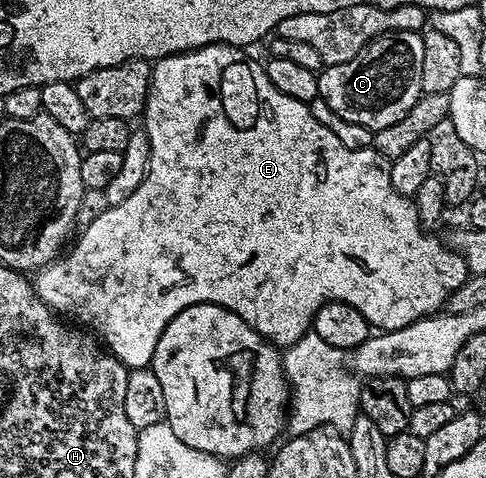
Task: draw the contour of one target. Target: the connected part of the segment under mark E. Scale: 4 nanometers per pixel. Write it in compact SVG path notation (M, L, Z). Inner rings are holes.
M208 46L206 48L196 48L191 53L181 52L177 56L167 56L163 60L154 61L151 69L151 92L147 95L147 106L143 109L143 115L141 117L141 123L144 124L142 124L142 127L146 131L147 137L149 138L149 146L151 147L147 177L141 182L141 186L137 186L137 190L133 190L133 194L129 194L129 198L125 198L125 202L108 206L105 214L101 218L97 218L88 228L82 229L82 231L78 233L79 241L77 241L77 236L77 239L74 241L74 244L76 243L75 249L73 249L71 253L68 251L66 254L60 255L59 259L53 261L53 263L47 265L45 268L38 269L38 271L34 273L33 283L35 293L51 307L52 312L62 314L64 317L76 316L76 318L80 320L80 322L78 321L80 325L88 324L88 326L83 326L86 326L88 329L96 328L96 330L91 330L98 333L102 343L106 345L111 355L119 359L128 370L145 368L150 365L151 359L153 358L153 350L157 346L159 336L165 330L165 326L177 313L188 308L190 304L220 304L223 308L227 308L233 314L240 316L250 328L257 330L257 334L263 337L268 344L273 344L280 350L286 350L291 344L298 342L298 340L309 331L312 325L314 325L317 310L321 310L321 306L325 306L330 300L345 302L349 306L361 310L361 314L365 314L365 318L371 323L372 329L392 332L398 328L409 326L414 320L421 320L425 316L438 313L440 309L446 305L451 293L465 283L469 277L467 263L464 262L462 255L460 255L454 247L448 246L448 248L446 248L437 237L431 236L435 234L420 227L418 210L415 206L414 199L409 196L399 196L397 190L393 188L391 165L380 152L376 152L374 147L350 148L349 146L345 146L341 142L341 138L337 138L331 130L328 128L320 128L319 124L311 118L310 111L305 110L304 105L295 103L295 100L288 96L281 96L278 90L271 87L264 73L262 71L255 72L254 66L247 64L246 58L239 56L239 52L240 49L235 46ZM391 244L395 244L395 324L391 324L391 320L387 320L387 316L391 316L391 292L387 292L387 272L391 272L391 268L387 268L387 260L391 260Z

